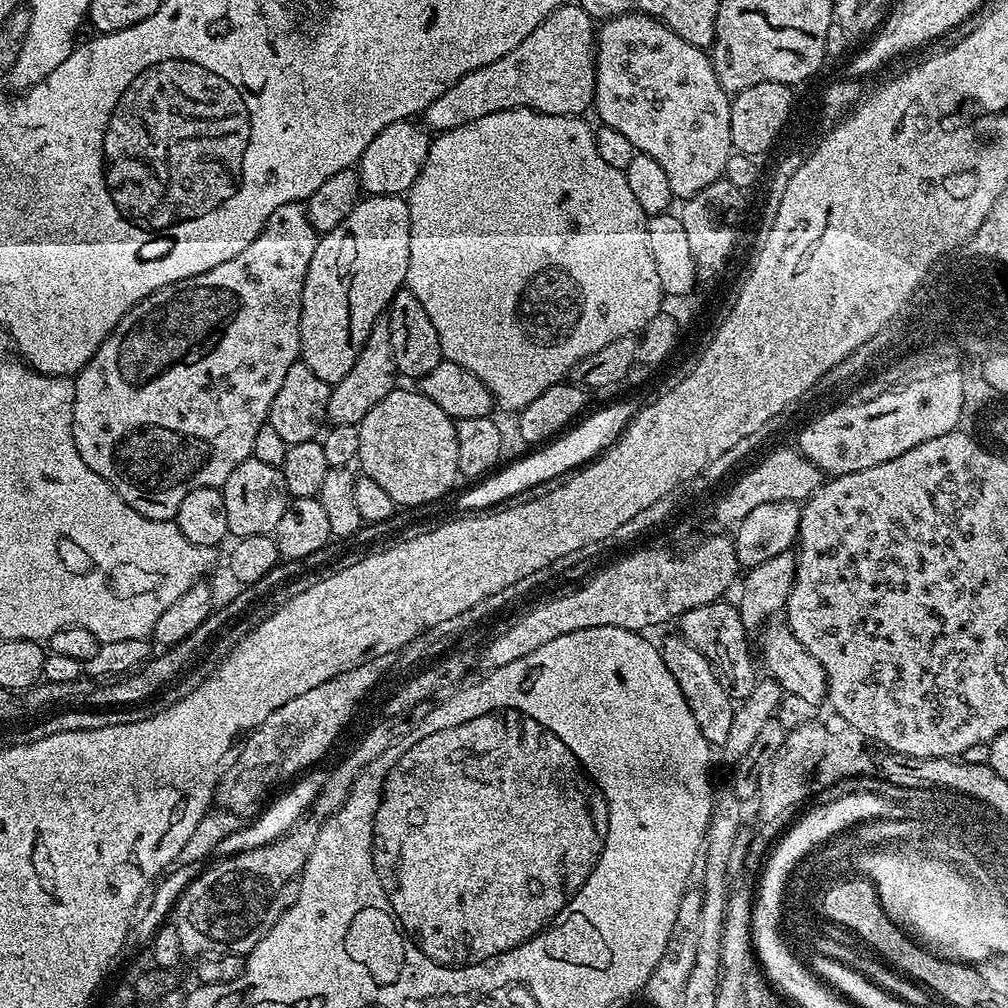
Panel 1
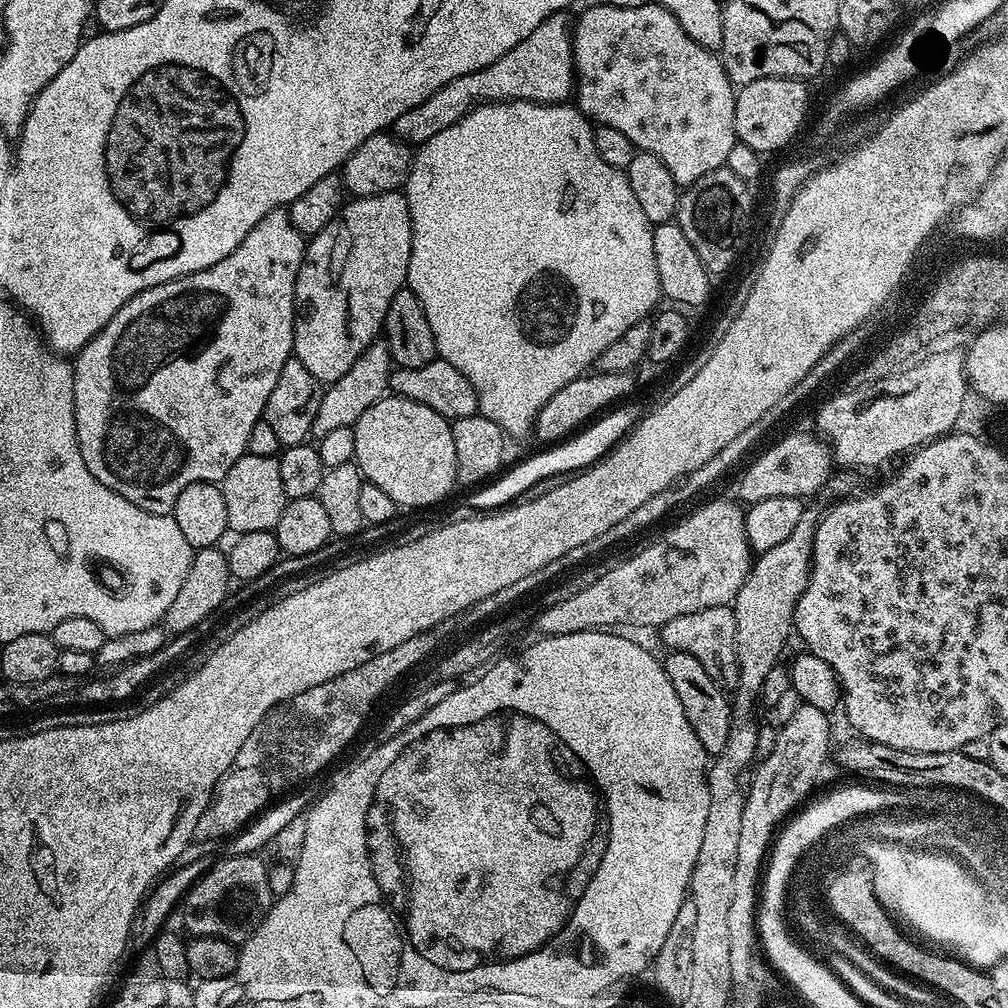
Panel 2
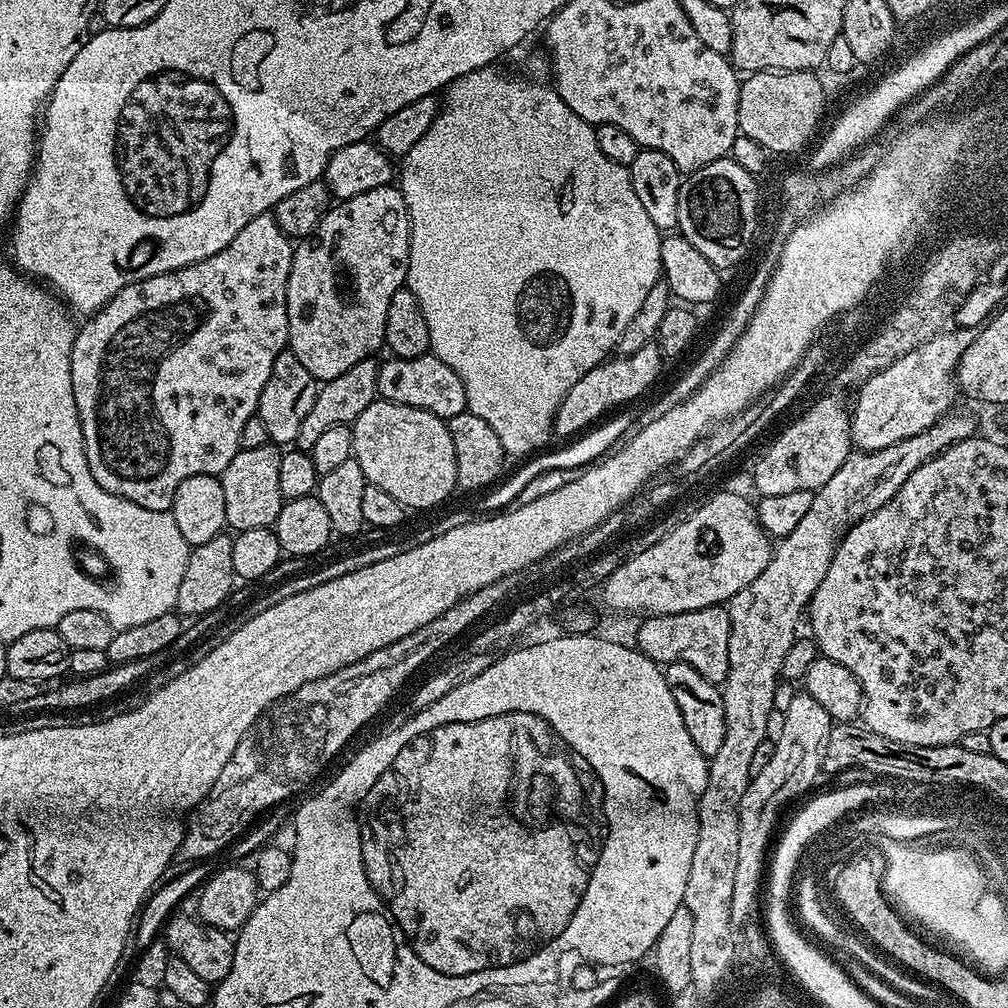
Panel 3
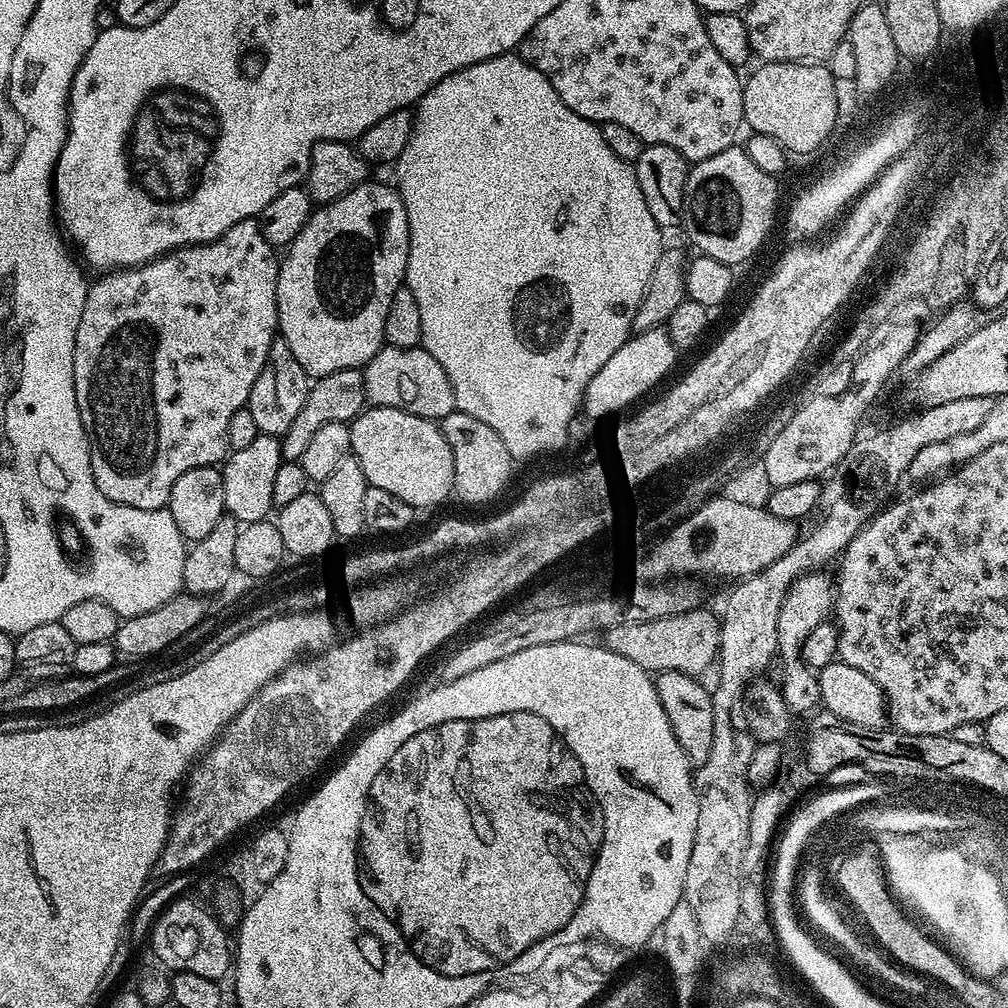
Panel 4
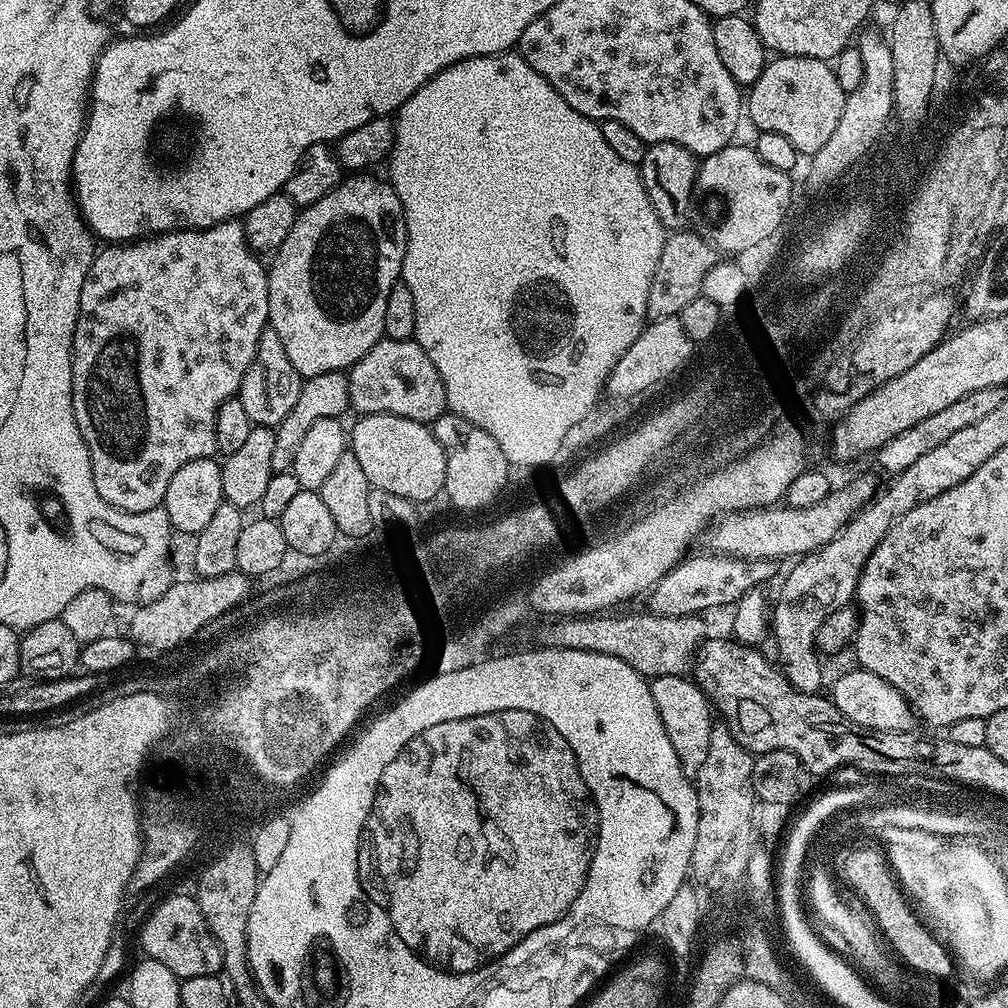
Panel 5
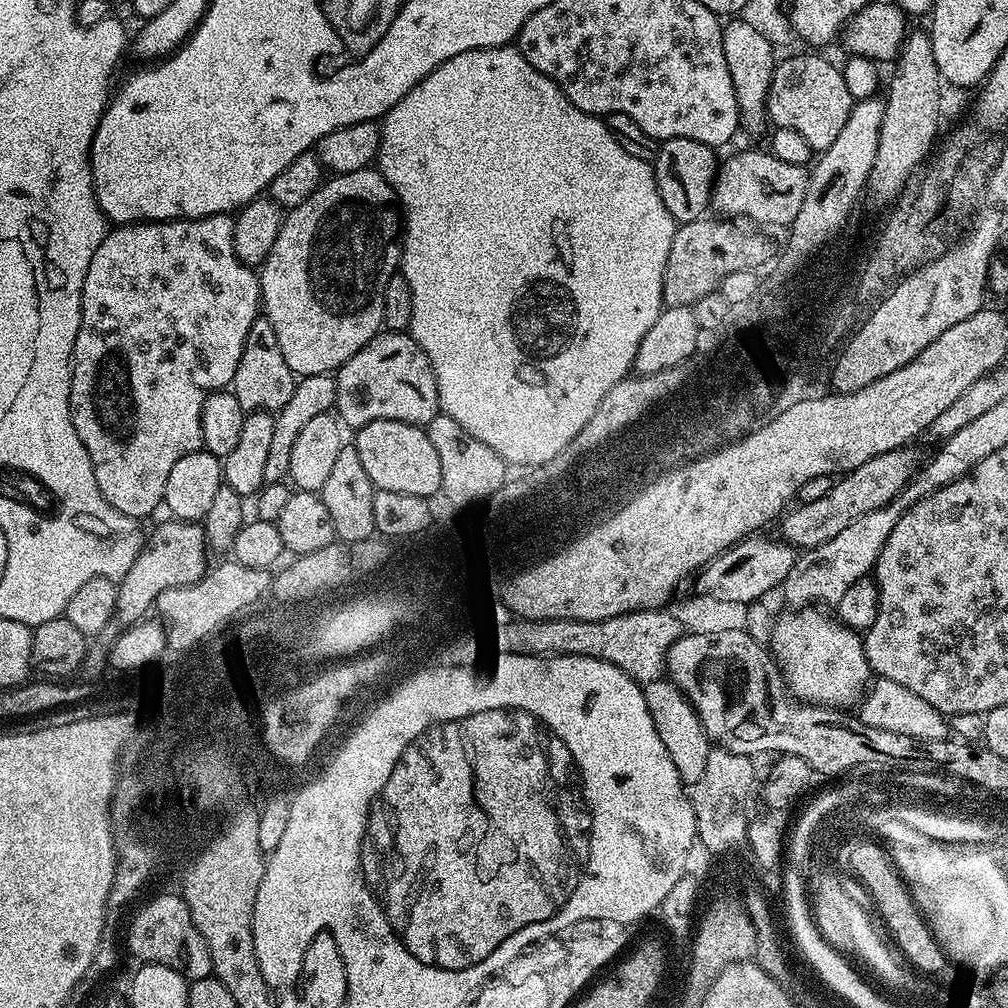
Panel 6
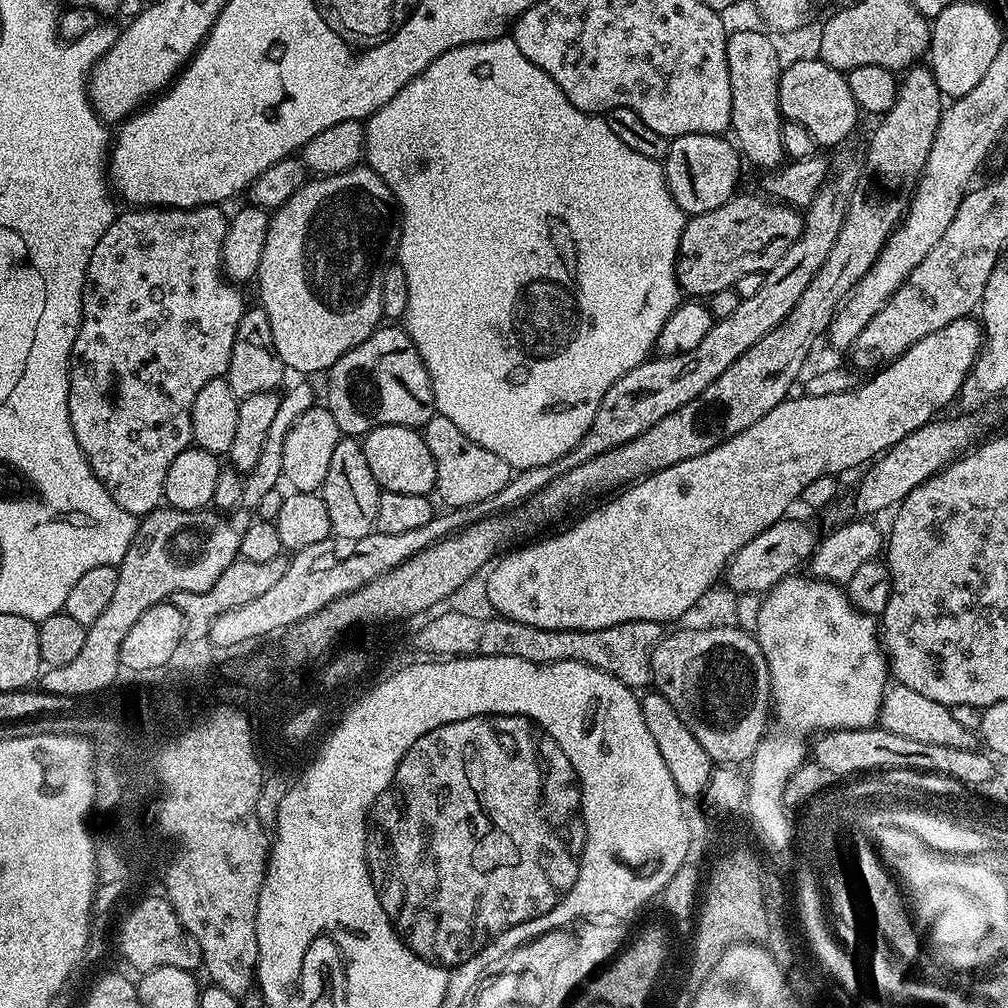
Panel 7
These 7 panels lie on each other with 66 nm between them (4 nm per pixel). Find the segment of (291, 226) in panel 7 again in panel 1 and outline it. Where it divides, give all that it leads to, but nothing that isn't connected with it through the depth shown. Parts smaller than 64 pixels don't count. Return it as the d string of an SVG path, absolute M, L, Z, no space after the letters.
M365 195L354 206L354 210L350 210L350 214L346 214L346 218L342 218L342 222L338 222L338 226L334 226L334 230L323 233L317 239L316 249L314 250L314 258L310 258L310 266L306 270L306 278L302 286L302 310L300 311L300 360L310 366L310 370L314 370L314 374L318 374L318 378L322 378L322 382L333 385L342 382L342 378L346 378L346 374L350 374L350 366L354 366L354 362L358 362L358 354L362 350L362 346L366 346L366 342L372 333L372 327L376 325L376 321L381 319L387 313L388 303L394 298L394 294L398 294L398 290L405 287L408 279L408 267L410 266L410 210L408 209L408 201L404 196L370 196Z

